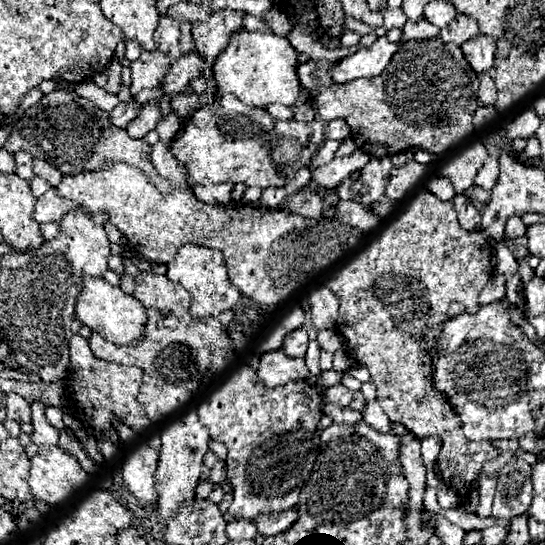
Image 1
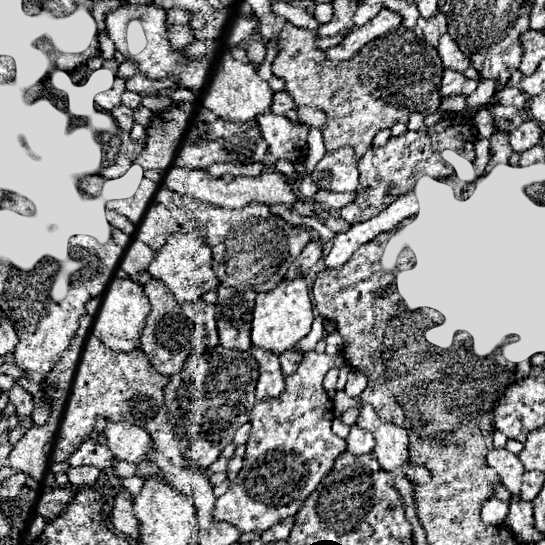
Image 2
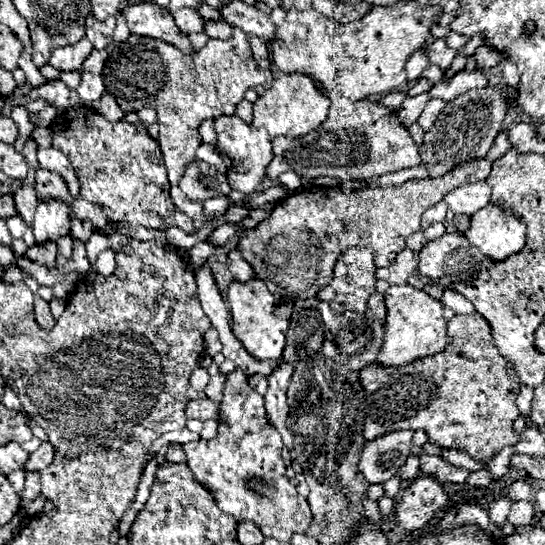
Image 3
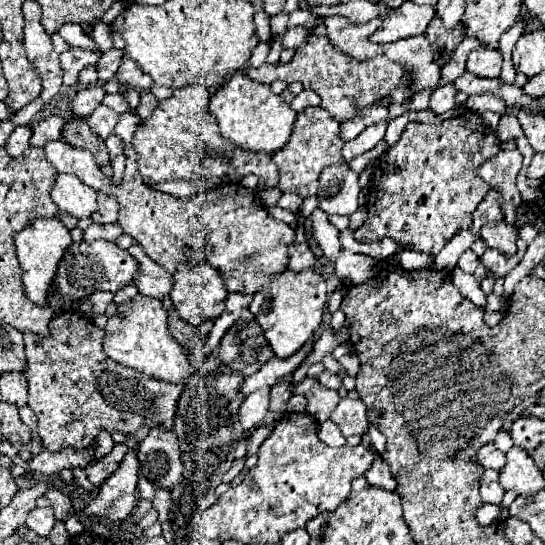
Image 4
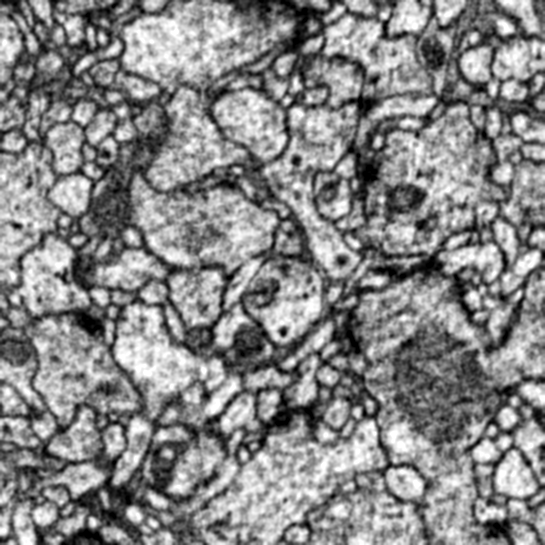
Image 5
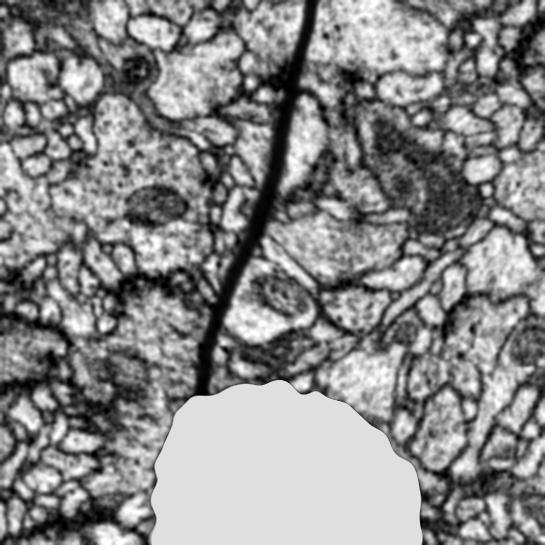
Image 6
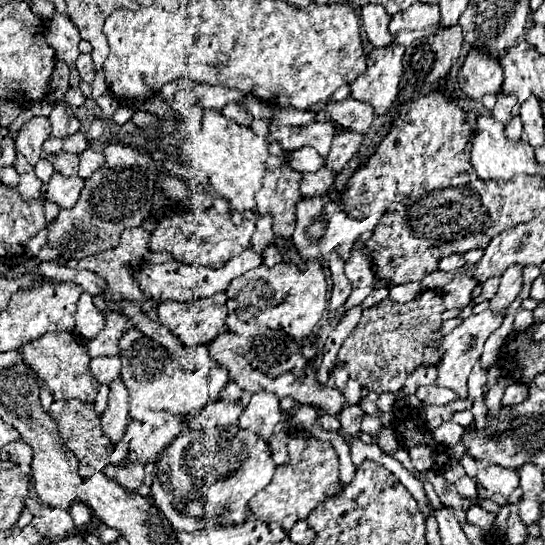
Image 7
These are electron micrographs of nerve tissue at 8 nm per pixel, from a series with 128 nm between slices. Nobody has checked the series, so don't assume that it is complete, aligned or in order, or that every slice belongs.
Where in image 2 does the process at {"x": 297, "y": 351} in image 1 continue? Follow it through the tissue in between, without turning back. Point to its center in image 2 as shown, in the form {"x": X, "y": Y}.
{"x": 290, "y": 360}

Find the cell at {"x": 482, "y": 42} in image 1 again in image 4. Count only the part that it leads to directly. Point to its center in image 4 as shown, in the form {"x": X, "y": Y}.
{"x": 485, "y": 63}

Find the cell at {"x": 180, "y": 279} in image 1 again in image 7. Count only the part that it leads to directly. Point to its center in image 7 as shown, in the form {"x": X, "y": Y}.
{"x": 201, "y": 321}

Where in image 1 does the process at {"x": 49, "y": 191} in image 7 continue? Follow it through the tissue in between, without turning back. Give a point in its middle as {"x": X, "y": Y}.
{"x": 50, "y": 208}

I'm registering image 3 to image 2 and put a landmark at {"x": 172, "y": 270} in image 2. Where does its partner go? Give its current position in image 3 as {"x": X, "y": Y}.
{"x": 369, "y": 274}

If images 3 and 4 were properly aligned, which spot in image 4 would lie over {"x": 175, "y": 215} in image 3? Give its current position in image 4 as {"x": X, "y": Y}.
{"x": 370, "y": 216}

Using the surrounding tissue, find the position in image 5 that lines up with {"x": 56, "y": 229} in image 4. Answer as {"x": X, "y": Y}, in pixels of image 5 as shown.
{"x": 54, "y": 231}

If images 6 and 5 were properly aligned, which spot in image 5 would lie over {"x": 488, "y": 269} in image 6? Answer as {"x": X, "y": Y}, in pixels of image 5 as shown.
{"x": 62, "y": 295}

